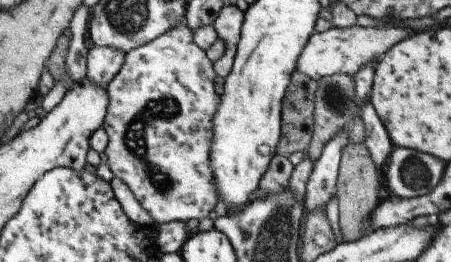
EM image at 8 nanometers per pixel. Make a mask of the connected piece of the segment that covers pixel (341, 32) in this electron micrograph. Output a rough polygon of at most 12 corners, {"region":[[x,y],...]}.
{"region":[[395,24],[312,32],[295,69],[313,80],[353,77],[409,28]]}

